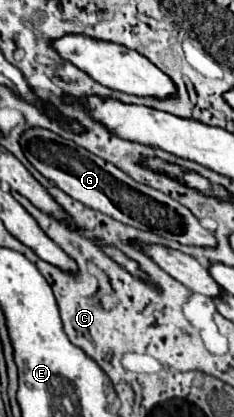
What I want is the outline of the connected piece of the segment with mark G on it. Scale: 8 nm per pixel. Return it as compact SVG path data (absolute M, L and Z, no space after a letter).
M28 129L20 145L24 147L24 155L28 161L50 181L54 181L64 193L84 203L90 209L96 209L124 225L136 227L140 231L152 231L164 239L178 241L180 245L194 247L216 247L218 241L212 231L204 229L200 221L192 215L188 207L174 201L170 195L152 189L144 183L136 183L130 175L114 167L112 163L92 155L90 151L78 147L74 141L62 139L60 135L44 129Z

